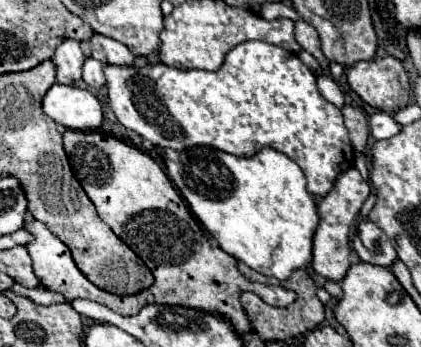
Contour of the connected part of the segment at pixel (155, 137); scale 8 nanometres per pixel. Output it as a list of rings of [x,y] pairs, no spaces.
[[[259,40],[243,42],[229,52],[229,58],[219,72],[179,70],[161,62],[145,68],[105,64],[103,70],[109,88],[109,106],[117,120],[155,146],[173,148],[177,152],[191,146],[213,146],[237,156],[251,156],[263,146],[273,146],[301,166],[307,178],[307,190],[313,196],[327,196],[337,176],[355,162],[355,152],[341,110],[319,94],[315,74],[297,58],[297,54],[279,46]]]

